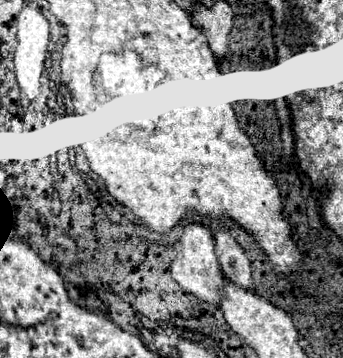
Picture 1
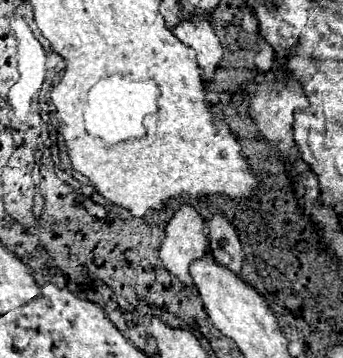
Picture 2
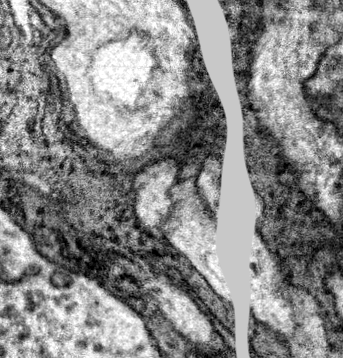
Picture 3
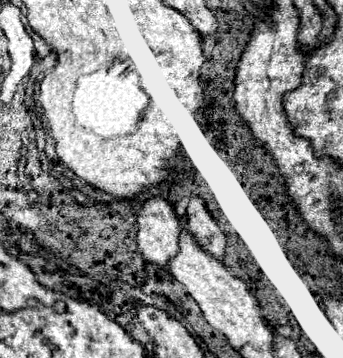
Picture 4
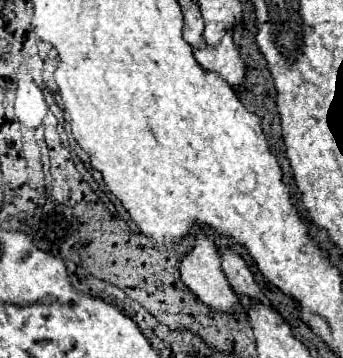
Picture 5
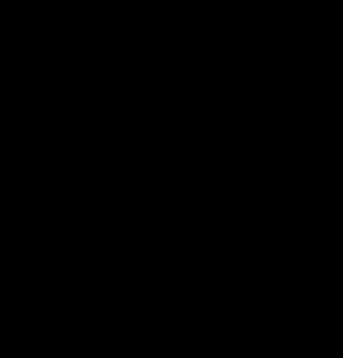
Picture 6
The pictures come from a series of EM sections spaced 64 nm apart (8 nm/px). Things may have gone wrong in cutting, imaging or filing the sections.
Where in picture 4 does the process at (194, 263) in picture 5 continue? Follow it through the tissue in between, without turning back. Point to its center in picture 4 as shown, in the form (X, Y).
(158, 229)

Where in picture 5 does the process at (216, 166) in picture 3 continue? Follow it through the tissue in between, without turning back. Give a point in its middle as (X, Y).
(241, 277)

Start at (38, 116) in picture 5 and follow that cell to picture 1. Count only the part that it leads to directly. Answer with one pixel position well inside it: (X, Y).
(34, 35)

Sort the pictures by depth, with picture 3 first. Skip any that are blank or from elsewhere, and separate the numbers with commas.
3, 4, 2, 1, 5

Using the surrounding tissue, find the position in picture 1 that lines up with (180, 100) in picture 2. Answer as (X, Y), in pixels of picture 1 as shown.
(191, 69)

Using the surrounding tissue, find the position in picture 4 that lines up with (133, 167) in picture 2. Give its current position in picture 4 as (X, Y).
(120, 162)

